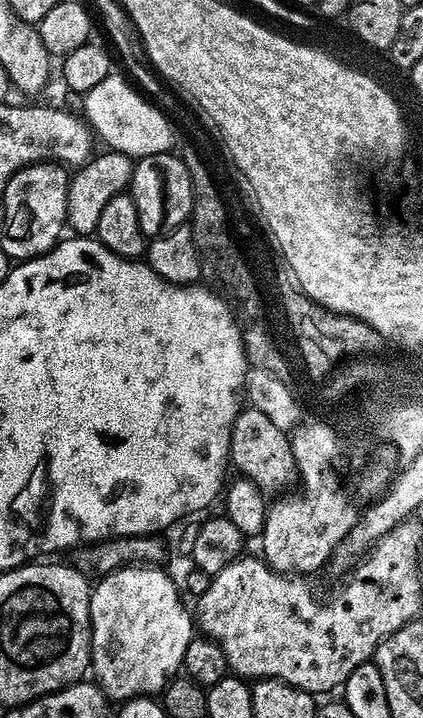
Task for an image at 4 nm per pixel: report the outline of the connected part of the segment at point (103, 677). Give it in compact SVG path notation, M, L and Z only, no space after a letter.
M129 566L119 568L99 577L92 588L90 598L90 622L92 623L91 675L105 696L112 702L132 700L136 696L163 693L169 680L181 671L186 646L194 639L194 616L184 605L181 589L163 572L160 566Z

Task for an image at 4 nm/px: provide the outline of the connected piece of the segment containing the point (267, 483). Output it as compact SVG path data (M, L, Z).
M251 406L241 407L236 414L236 421L230 434L230 450L228 451L230 464L243 479L254 482L265 494L280 494L297 475L296 459L292 453L292 442L289 433L283 428L274 426L262 410Z

